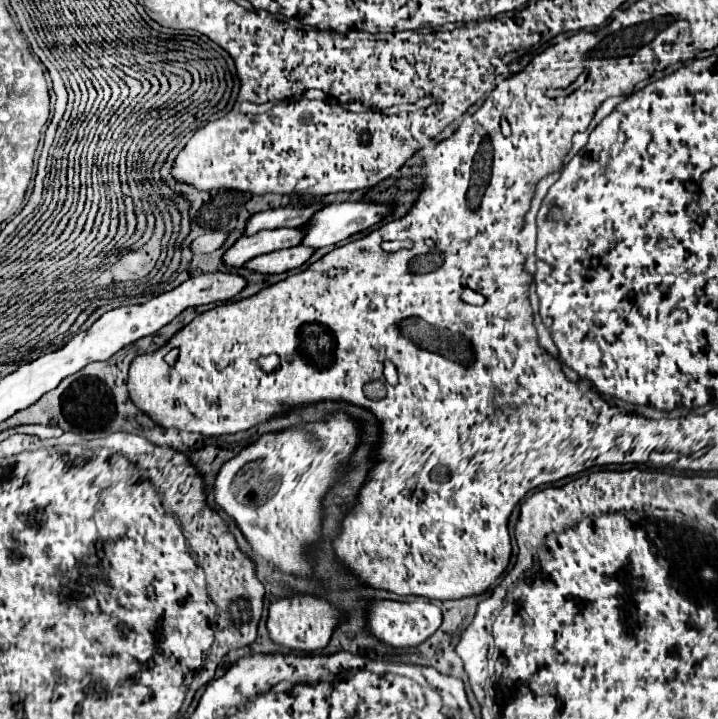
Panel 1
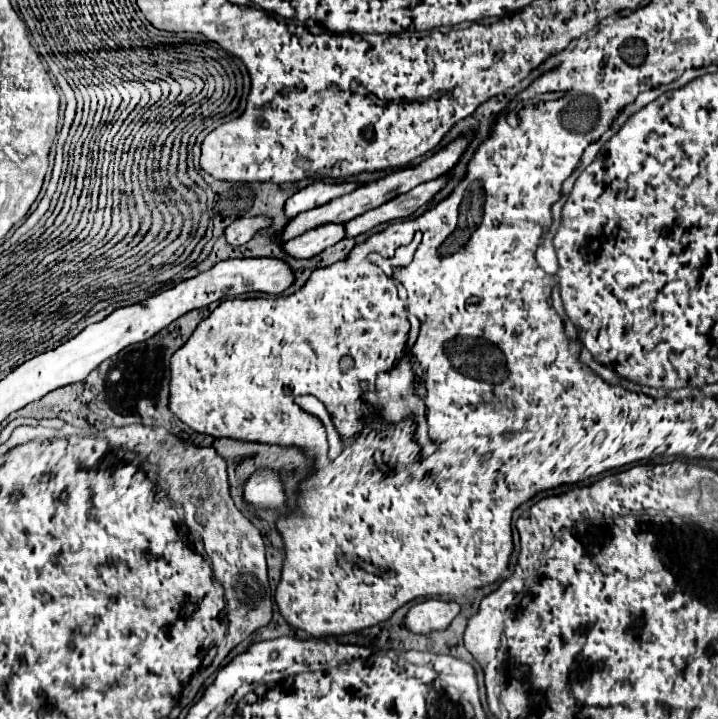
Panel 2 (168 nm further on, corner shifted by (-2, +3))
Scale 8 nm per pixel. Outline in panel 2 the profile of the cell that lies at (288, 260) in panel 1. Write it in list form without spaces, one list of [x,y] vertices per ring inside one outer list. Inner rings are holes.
[[[330,223],[320,229],[306,231],[304,235],[294,237],[292,241],[286,241],[282,245],[282,251],[294,259],[310,259],[320,251],[336,245],[340,239],[344,239],[344,227]]]

